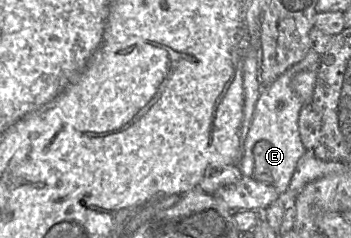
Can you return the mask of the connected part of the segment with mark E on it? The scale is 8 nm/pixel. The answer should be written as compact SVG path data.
M313 50L307 54L305 60L294 64L270 86L263 88L255 105L238 165L243 176L251 178L253 175L255 181L272 185L279 195L288 189L297 163L307 151L300 139L298 128L299 112L304 104L291 88L291 81L295 74L305 70L317 71L320 66L321 54Z

